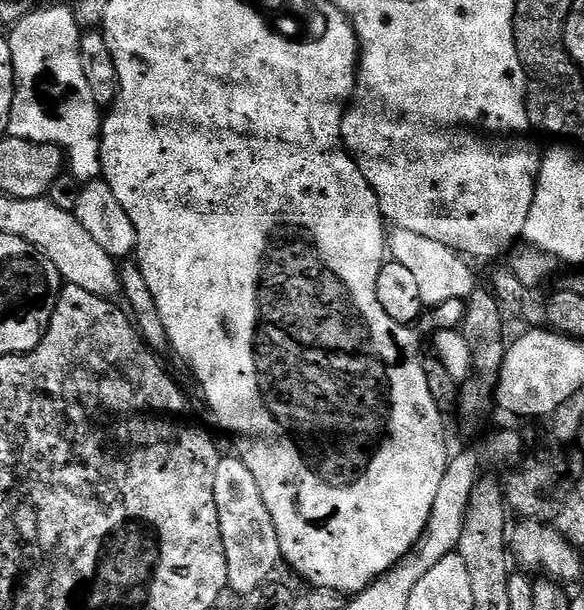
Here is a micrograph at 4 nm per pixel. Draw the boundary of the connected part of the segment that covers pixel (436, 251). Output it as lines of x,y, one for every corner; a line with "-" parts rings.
395,229
388,240
388,248
392,251
391,259
408,272
409,281
416,287
420,295
420,303
424,306
435,306
447,300
459,300
473,291
472,272
468,269
469,261
453,248
445,244
410,234
408,230

